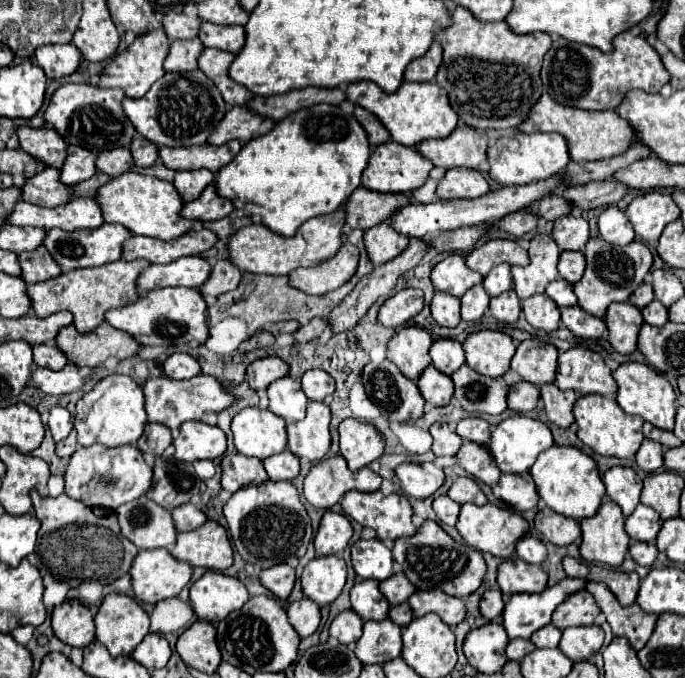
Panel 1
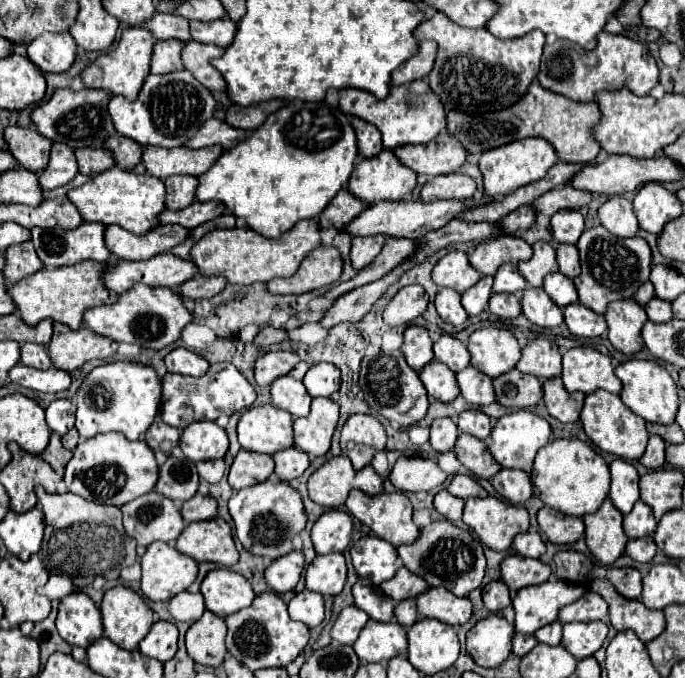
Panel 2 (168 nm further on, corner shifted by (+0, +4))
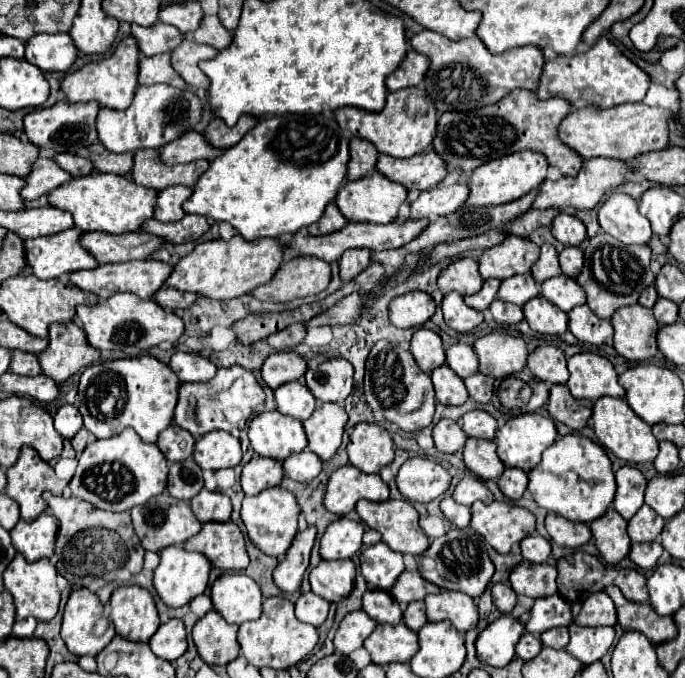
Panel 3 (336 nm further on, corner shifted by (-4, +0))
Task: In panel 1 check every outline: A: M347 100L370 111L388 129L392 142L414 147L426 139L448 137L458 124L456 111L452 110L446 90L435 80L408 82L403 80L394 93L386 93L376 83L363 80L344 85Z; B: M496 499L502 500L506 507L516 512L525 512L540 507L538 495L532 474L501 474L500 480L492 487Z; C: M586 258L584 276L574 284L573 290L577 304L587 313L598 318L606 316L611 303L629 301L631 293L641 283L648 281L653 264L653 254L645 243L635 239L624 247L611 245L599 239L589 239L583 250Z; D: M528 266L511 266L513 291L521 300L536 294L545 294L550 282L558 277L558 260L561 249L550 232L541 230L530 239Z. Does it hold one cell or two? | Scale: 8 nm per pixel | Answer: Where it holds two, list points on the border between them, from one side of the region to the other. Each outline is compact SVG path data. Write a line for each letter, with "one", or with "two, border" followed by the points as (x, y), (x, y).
A: one
B: one
C: one
D: one

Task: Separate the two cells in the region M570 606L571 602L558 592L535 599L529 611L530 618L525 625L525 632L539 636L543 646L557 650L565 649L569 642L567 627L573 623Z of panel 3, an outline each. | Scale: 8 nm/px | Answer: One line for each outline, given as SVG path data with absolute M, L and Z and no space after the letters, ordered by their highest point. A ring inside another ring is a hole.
M558 592L548 597L540 597L534 600L530 609L530 618L525 625L525 632L541 636L544 631L557 627L567 628L571 623L571 602L564 599Z
M565 627L549 629L541 633L540 638L543 646L557 650L565 649L569 642L569 629Z

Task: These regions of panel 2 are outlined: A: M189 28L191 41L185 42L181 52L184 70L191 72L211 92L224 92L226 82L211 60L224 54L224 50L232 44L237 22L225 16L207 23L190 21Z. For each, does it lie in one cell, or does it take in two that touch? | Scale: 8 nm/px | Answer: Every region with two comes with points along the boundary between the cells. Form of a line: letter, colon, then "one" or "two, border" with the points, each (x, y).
A: two, border (191, 40), (213, 43), (223, 50)

